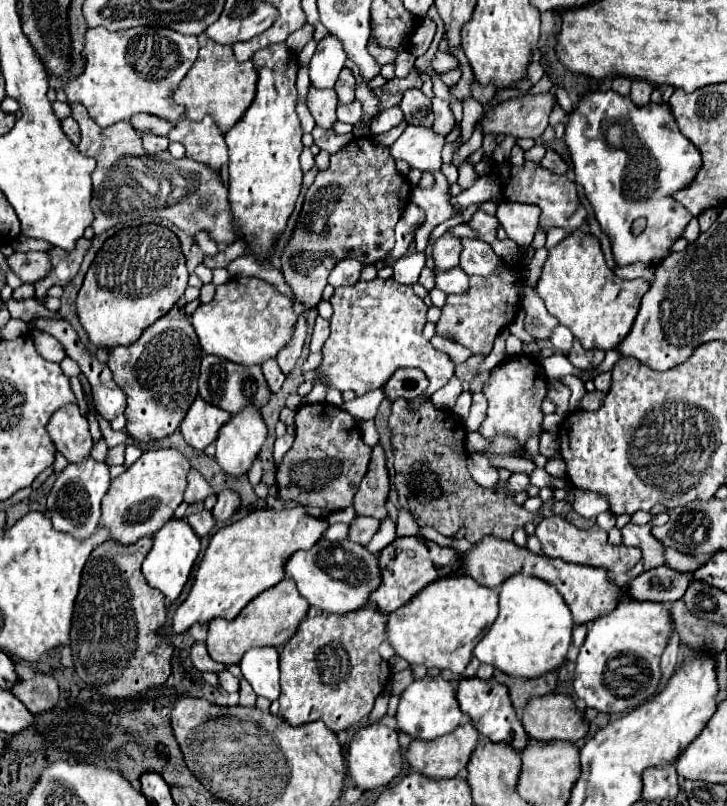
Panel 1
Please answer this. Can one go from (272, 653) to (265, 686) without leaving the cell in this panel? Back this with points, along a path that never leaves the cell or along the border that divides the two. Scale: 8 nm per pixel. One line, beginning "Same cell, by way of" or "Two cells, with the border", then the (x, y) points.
Same cell, by way of (260, 662), (265, 681)

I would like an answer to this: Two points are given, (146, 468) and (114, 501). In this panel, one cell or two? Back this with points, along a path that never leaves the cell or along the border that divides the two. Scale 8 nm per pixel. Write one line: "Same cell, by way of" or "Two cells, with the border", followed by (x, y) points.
Same cell, by way of (134, 482)

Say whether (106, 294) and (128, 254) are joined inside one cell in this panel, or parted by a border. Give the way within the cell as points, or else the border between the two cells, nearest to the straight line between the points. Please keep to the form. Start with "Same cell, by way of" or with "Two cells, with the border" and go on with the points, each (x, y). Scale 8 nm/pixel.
Same cell, by way of (109, 297), (120, 281), (126, 264)

